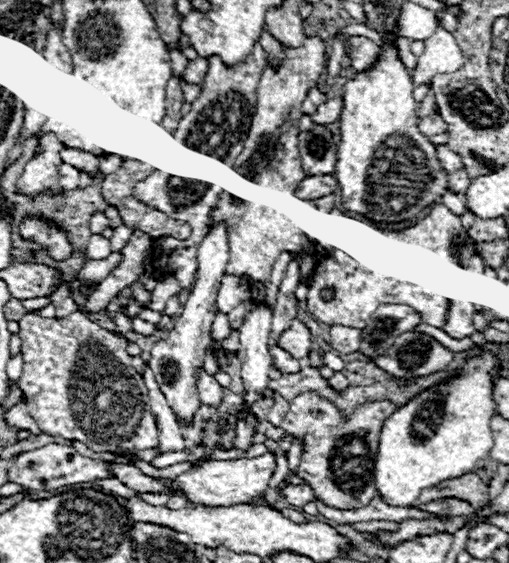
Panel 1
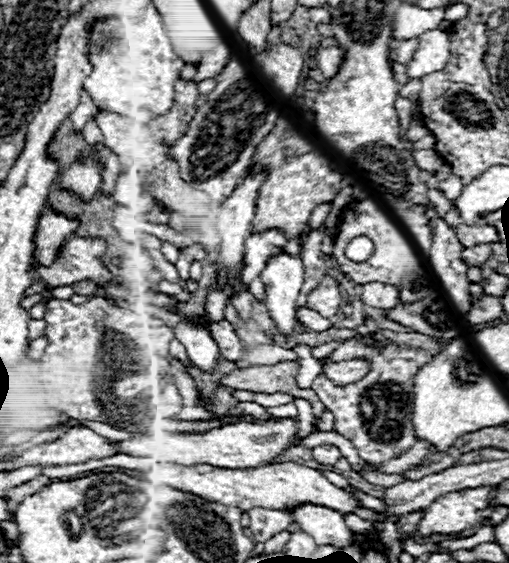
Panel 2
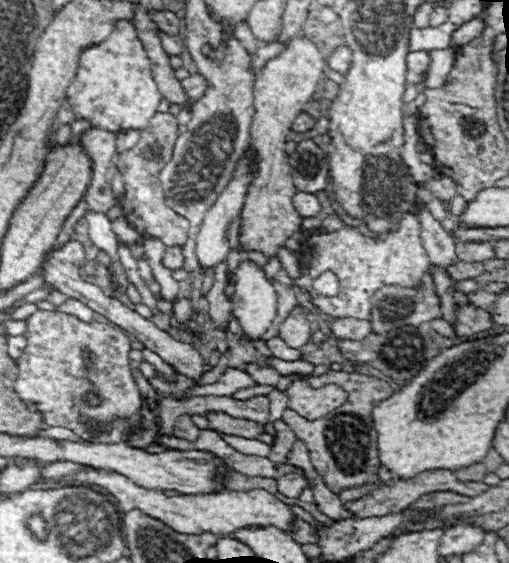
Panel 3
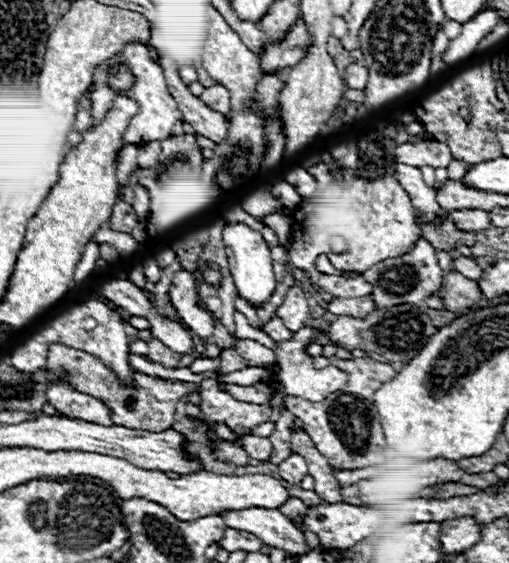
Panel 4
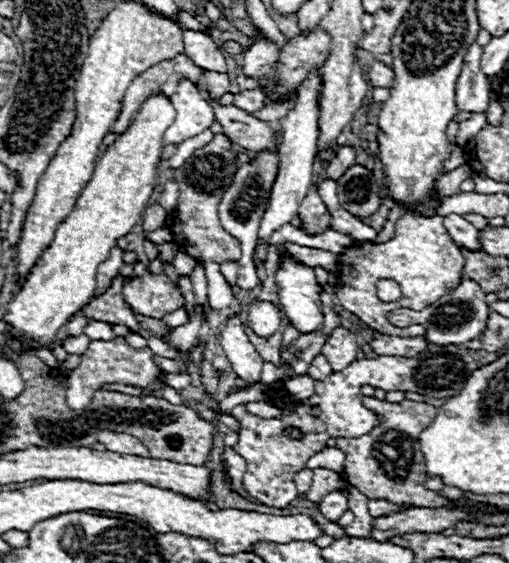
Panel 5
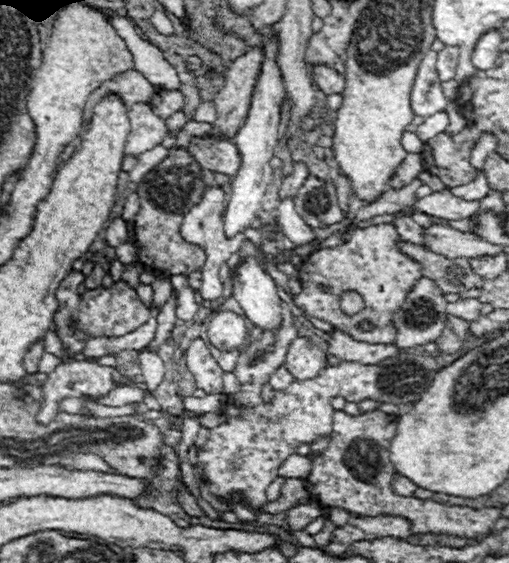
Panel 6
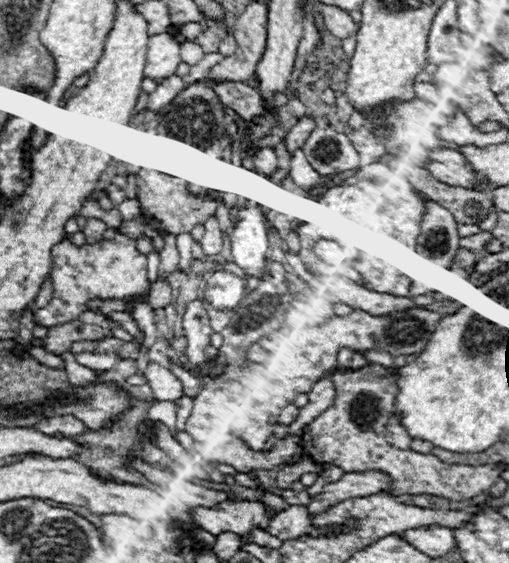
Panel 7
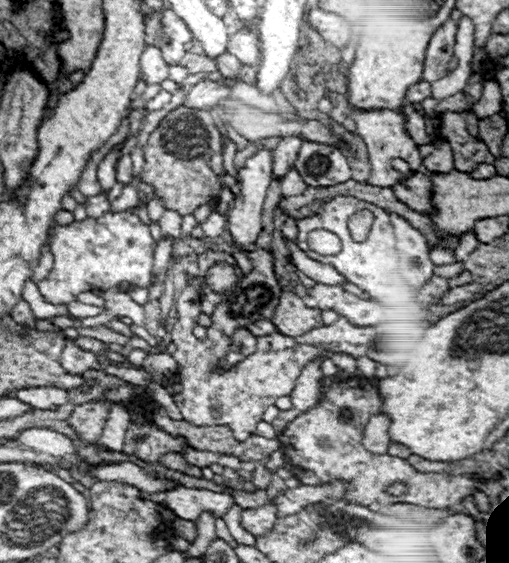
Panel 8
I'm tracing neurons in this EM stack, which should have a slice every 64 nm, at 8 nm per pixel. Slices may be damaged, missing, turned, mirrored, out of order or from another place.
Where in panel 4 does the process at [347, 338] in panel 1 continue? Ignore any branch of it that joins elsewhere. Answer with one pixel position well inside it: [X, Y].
[352, 307]

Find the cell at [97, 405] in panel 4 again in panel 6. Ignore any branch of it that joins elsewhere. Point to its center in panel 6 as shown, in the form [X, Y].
[80, 462]

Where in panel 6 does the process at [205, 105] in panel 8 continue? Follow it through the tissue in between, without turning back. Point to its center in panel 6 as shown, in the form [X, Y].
[232, 104]

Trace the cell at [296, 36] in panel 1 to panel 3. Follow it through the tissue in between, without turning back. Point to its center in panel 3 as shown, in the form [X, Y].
[265, 19]

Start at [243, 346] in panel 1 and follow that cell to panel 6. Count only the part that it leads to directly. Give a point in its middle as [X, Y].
[256, 292]

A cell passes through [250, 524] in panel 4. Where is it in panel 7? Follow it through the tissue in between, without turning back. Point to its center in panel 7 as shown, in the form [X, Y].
[239, 518]

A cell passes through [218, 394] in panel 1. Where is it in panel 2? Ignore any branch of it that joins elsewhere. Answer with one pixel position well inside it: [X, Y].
[230, 347]

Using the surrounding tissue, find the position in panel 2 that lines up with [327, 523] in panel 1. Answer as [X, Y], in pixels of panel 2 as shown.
[361, 479]

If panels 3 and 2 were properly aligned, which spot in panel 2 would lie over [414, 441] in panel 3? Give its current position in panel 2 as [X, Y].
[455, 400]

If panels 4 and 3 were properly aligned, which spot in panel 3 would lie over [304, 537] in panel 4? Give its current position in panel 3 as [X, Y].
[299, 550]

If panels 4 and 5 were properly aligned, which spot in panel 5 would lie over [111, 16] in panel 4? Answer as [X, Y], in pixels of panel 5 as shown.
[149, 30]

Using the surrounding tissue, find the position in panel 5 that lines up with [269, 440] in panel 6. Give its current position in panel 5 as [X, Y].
[303, 428]

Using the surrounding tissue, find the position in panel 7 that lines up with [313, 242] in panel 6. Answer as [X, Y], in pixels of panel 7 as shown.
[321, 187]

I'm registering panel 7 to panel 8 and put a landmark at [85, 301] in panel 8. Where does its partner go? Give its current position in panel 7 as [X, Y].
[90, 322]

